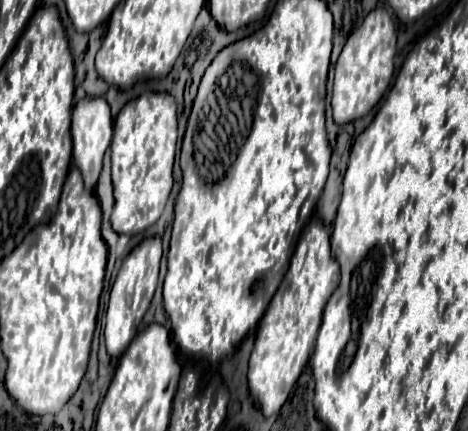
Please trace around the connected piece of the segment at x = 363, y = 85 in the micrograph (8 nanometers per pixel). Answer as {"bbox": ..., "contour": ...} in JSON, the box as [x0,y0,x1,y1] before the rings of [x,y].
{"bbox":[332,8,396,124],"contour":[[[382,8],[372,10],[366,16],[366,22],[354,34],[350,34],[334,76],[332,92],[332,110],[336,124],[348,124],[358,118],[364,118],[386,94],[392,76],[394,76],[394,54],[396,54],[396,28],[390,14]]]}

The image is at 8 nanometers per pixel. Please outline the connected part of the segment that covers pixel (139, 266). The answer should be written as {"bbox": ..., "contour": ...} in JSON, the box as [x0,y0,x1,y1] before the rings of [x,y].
{"bbox":[104,238,162,358],"contour":[[[150,238],[144,240],[140,246],[136,246],[120,266],[120,272],[110,292],[110,304],[106,310],[106,328],[104,328],[106,348],[112,358],[120,358],[130,346],[132,338],[138,334],[138,326],[152,302],[158,284],[160,258],[162,258],[162,242],[160,238]]]}

